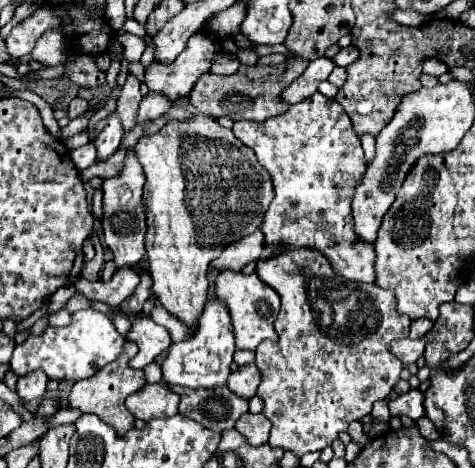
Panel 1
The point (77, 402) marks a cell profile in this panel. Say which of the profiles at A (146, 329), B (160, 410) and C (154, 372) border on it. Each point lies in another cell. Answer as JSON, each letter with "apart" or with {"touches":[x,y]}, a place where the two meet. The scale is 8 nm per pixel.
{"A":{"touches":[134,356]},"B":{"touches":[127,397]},"C":{"touches":[144,375]}}

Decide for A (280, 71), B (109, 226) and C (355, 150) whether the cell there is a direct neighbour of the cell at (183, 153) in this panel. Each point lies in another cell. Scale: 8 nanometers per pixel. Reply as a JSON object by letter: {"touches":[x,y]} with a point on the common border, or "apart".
{"A":{"touches":[205,115]},"B":{"touches":[142,200]},"C":{"touches":[262,167]}}

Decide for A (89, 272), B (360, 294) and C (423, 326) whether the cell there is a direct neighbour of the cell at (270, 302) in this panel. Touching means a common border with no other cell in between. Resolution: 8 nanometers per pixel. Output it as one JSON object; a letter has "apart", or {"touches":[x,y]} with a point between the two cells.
{"A":"apart","B":{"touches":[276,314]},"C":"apart"}

